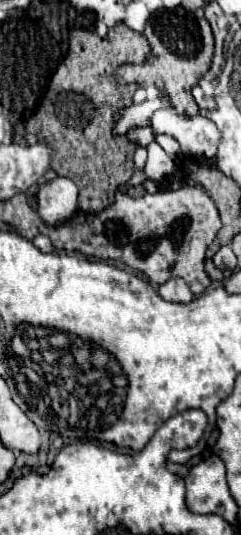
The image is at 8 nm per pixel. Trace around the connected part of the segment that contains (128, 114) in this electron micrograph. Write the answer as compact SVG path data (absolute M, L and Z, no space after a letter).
M160 99L146 101L146 103L142 103L142 105L130 105L130 107L122 109L114 133L116 133L116 135L124 135L124 133L126 133L130 127L134 127L134 125L148 125L148 119L150 119L150 115L156 111L156 107L162 107L162 101L160 101Z

